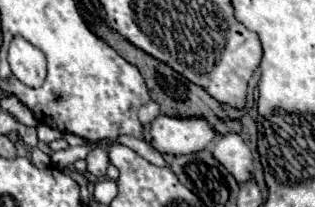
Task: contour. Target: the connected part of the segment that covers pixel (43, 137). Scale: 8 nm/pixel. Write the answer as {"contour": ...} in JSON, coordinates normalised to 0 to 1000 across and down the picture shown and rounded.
{"contour":[[[121,604],[121,671],[133,691],[159,691],[171,671],[197,671],[197,643],[165,623],[165,614],[152,614],[152,604]]]}

